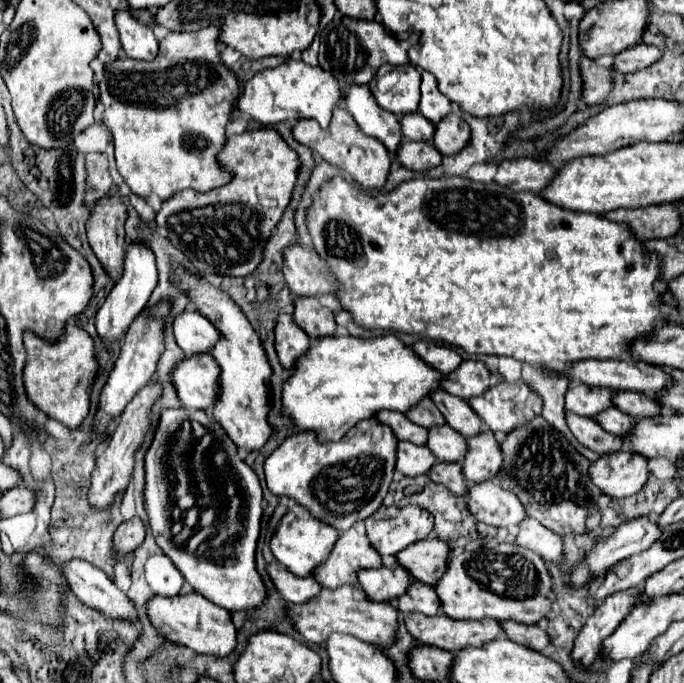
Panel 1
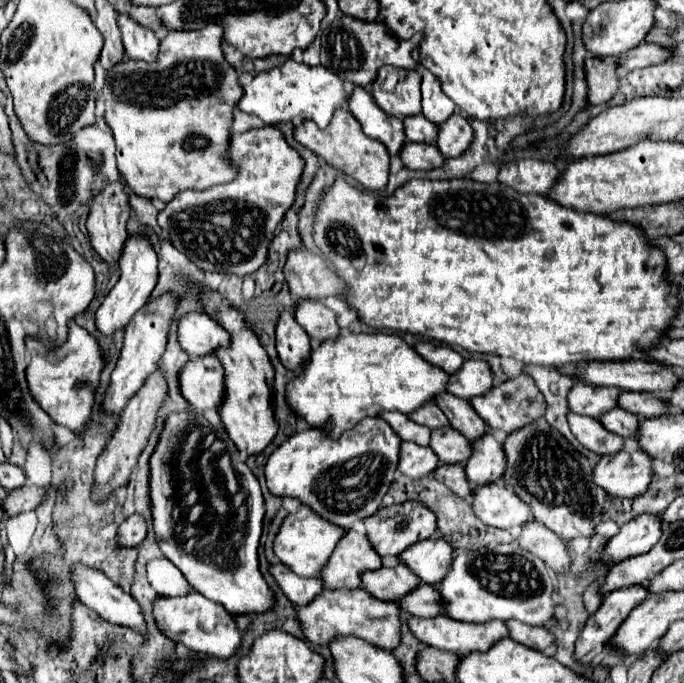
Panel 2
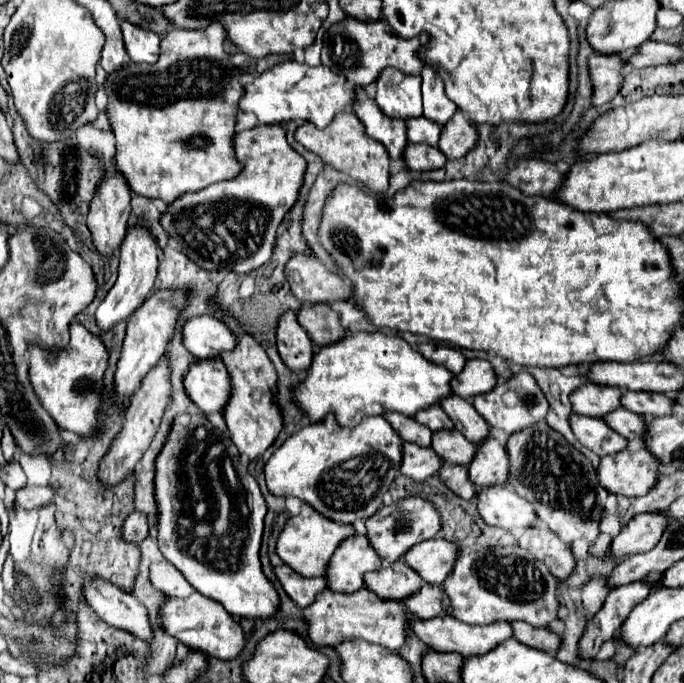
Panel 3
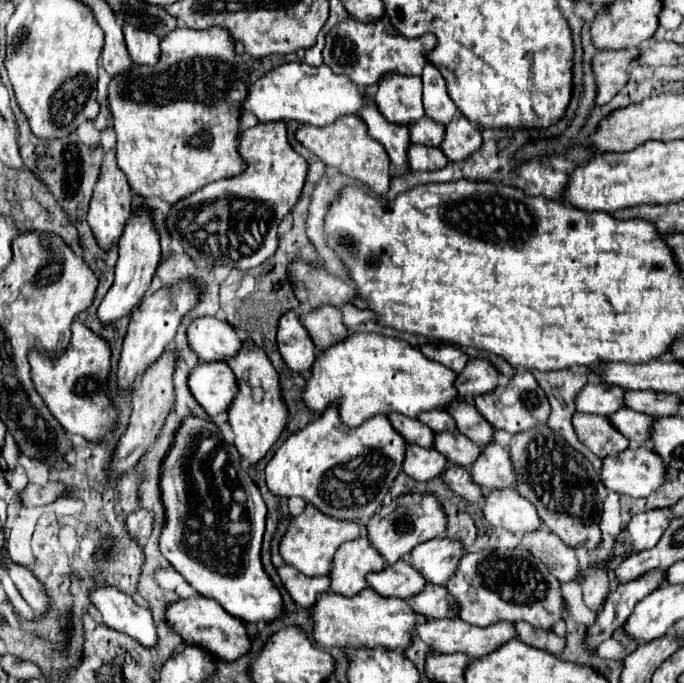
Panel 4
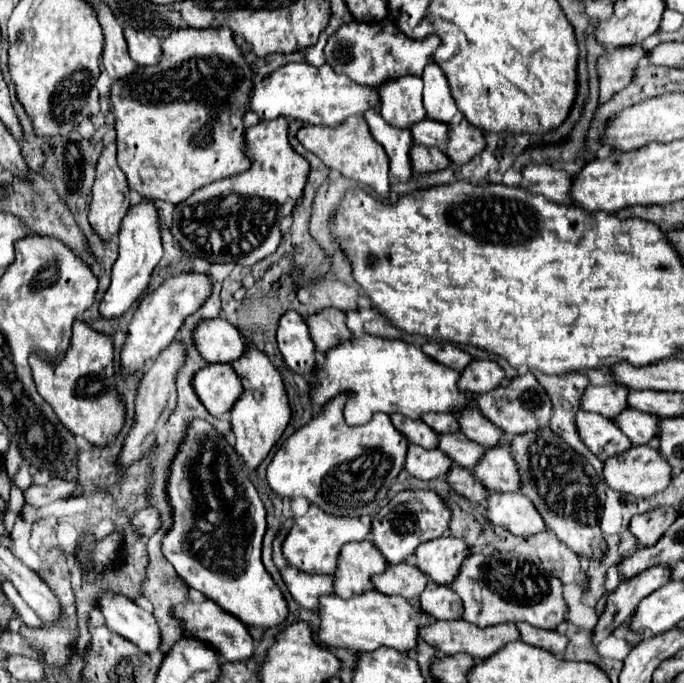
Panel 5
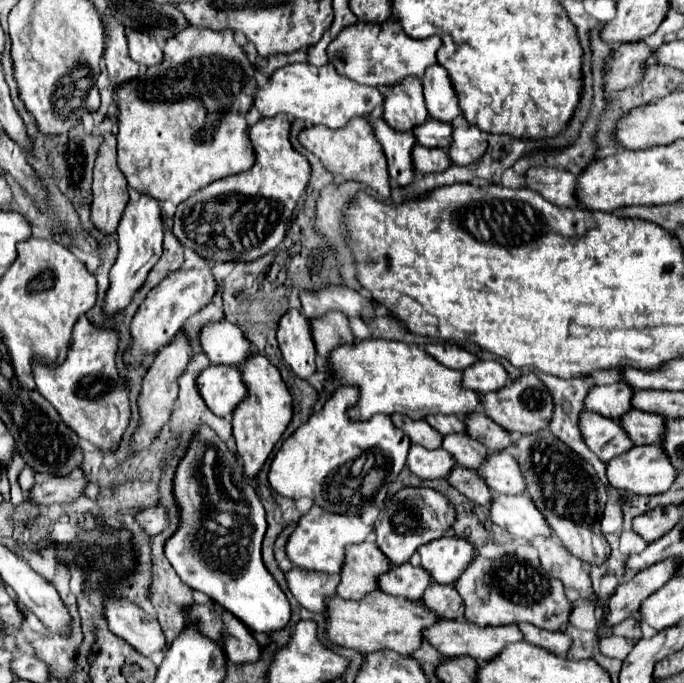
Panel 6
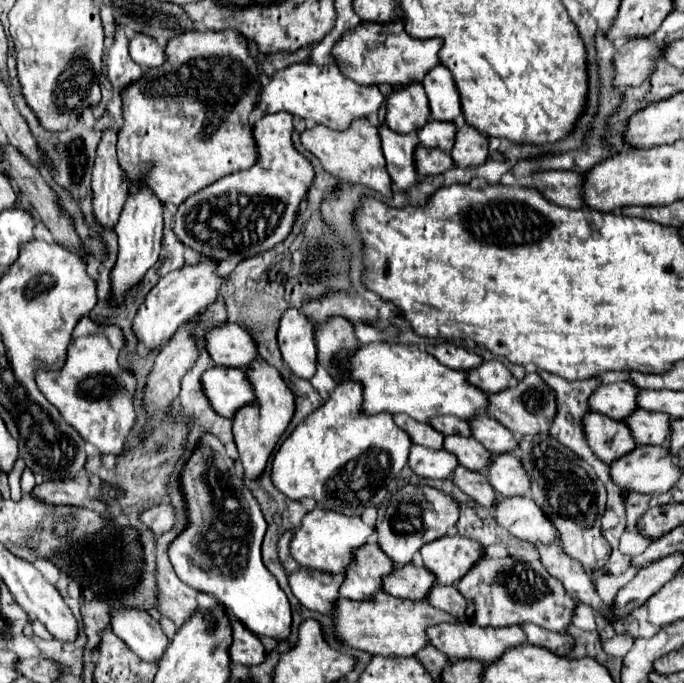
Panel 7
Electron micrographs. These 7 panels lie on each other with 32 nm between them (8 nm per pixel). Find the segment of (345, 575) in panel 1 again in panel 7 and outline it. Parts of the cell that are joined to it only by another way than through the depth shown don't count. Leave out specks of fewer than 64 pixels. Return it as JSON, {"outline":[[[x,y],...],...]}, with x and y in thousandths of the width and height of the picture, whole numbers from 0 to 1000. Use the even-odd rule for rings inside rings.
{"outline":[[[544,785],[526,805],[520,805],[520,823],[506,835],[497,873],[512,878],[544,878],[544,873],[558,864],[558,846],[573,835],[573,820],[556,805],[550,785]]]}

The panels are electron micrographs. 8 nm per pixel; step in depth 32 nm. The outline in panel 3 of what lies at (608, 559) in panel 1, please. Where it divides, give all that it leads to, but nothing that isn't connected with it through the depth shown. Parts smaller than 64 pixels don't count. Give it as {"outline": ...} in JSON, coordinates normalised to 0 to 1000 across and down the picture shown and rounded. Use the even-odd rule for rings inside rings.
{"outline":[[[942,750],[936,755],[927,755],[909,779],[895,791],[895,808],[898,814],[921,814],[947,808],[956,802],[959,791],[965,791],[965,779],[971,779],[977,767],[974,750]]]}

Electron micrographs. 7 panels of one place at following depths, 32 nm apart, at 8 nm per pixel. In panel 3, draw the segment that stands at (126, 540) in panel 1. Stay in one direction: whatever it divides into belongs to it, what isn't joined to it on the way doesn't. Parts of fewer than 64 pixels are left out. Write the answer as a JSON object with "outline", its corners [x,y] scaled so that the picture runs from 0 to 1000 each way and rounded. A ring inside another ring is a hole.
{"outline":[[[193,750],[184,764],[181,764],[181,785],[190,794],[205,796],[219,779],[219,767],[216,767],[216,755],[211,750]]]}

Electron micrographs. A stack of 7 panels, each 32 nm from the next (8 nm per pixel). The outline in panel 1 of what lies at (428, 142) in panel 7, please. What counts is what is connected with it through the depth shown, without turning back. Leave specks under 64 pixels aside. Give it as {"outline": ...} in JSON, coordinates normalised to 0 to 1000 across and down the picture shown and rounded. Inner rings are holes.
{"outline":[[[614,164],[591,170],[585,176],[585,182],[588,182],[591,202],[605,205],[605,208],[632,208],[632,193],[637,187],[635,187],[635,182],[629,176],[620,176],[620,170]]]}

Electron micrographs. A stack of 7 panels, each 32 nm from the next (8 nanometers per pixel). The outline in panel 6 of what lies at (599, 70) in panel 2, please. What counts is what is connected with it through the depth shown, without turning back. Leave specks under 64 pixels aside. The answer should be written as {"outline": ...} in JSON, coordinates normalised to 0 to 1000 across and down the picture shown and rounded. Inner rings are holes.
{"outline":[[[942,59],[924,61],[924,64],[909,64],[906,70],[898,73],[898,79],[886,88],[886,132],[889,135],[904,135],[918,126],[936,123],[942,114],[944,100],[953,91],[956,70],[947,67]]]}

